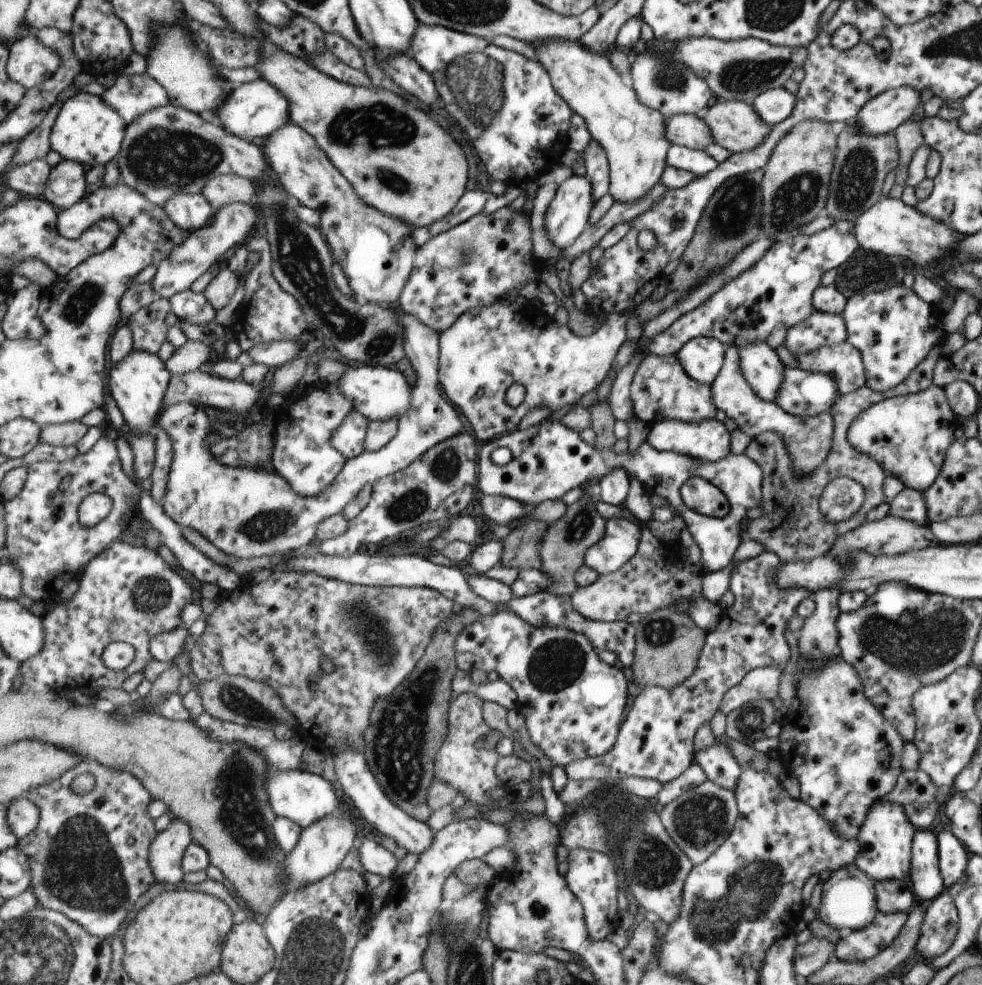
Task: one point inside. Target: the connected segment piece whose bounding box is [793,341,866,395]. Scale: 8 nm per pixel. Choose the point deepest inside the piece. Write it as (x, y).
(842, 362)

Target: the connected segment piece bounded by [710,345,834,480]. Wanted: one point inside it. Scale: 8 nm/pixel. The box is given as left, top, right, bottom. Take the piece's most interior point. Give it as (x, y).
(808, 440)

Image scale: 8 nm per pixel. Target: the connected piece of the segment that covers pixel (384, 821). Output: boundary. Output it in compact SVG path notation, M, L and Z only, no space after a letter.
M353 748L343 750L334 760L334 770L336 773L337 784L349 802L353 802L355 810L359 812L359 816L363 821L367 822L368 829L372 829L379 835L391 838L397 846L405 849L407 854L419 856L427 850L427 846L433 842L435 834L424 822L415 820L411 816L407 816L403 810L399 810L385 794L371 772L367 768L365 757L362 752L357 752Z

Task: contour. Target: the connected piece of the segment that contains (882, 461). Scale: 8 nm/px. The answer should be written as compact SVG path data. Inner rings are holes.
M931 384L927 390L883 399L863 410L846 432L847 442L859 454L873 458L885 476L897 478L904 487L924 491L937 480L941 460L950 448L953 412L942 387Z

